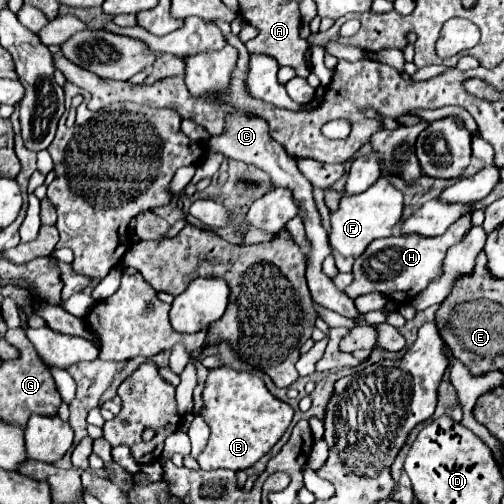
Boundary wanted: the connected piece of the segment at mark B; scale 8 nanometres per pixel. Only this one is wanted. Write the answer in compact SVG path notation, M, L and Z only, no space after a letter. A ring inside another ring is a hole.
M232 368L210 370L202 392L202 404L200 416L210 426L208 446L198 456L202 470L226 468L238 472L254 466L282 438L294 416L294 408L272 396L260 378Z

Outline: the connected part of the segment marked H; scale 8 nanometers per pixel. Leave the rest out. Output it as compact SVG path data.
M464 214L458 222L454 222L442 236L426 238L426 236L388 236L384 240L374 240L366 252L356 258L354 262L354 282L344 290L350 298L368 294L368 292L382 292L390 300L406 302L420 294L436 276L440 276L440 268L446 256L446 250L452 244L458 244L468 230L472 228L470 214Z

